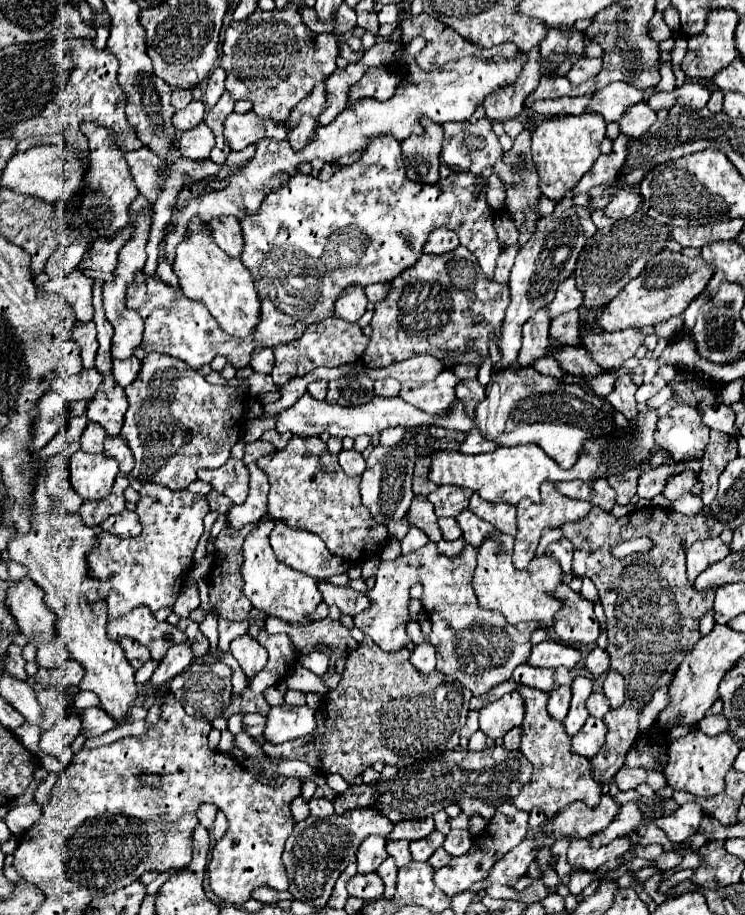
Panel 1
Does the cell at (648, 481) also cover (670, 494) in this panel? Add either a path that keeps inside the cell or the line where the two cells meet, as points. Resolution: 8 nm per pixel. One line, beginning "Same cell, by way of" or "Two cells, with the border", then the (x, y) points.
Two cells, with the border (662, 494), (667, 482), (673, 476), (681, 474), (686, 469), (693, 470), (697, 478)

